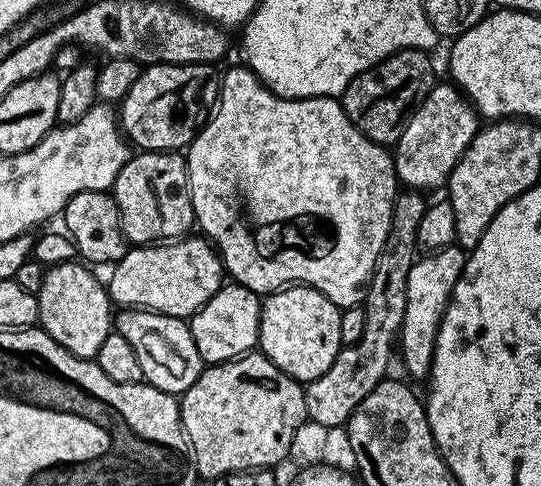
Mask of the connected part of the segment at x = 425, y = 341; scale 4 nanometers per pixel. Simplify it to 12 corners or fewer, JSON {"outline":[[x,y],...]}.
{"outline":[[459,245],[417,258],[406,277],[398,355],[432,374],[438,329],[465,258]]}

